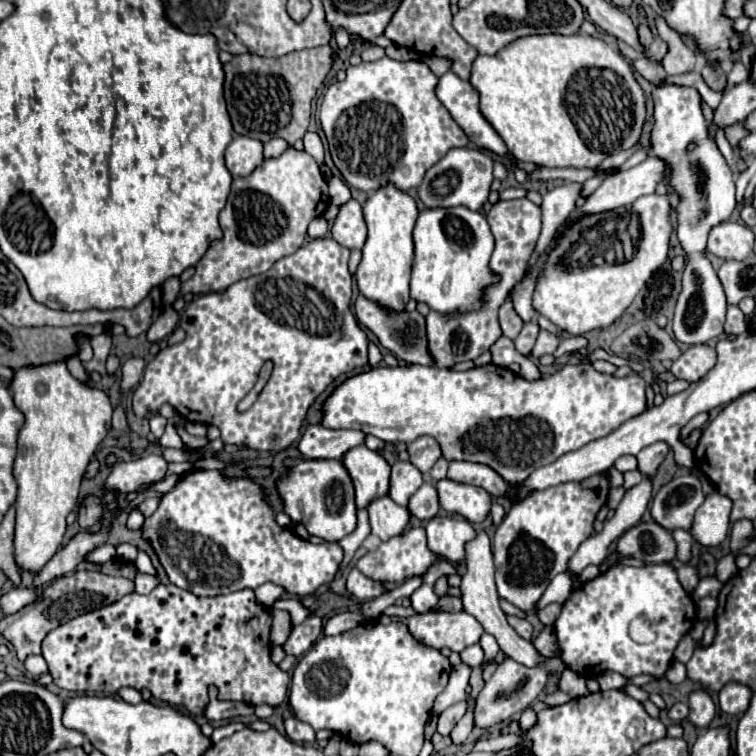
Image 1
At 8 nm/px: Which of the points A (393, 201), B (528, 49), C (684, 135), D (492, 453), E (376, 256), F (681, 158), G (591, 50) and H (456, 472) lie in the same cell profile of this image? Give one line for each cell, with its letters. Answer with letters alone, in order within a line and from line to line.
A E
B G
C F
D
H

